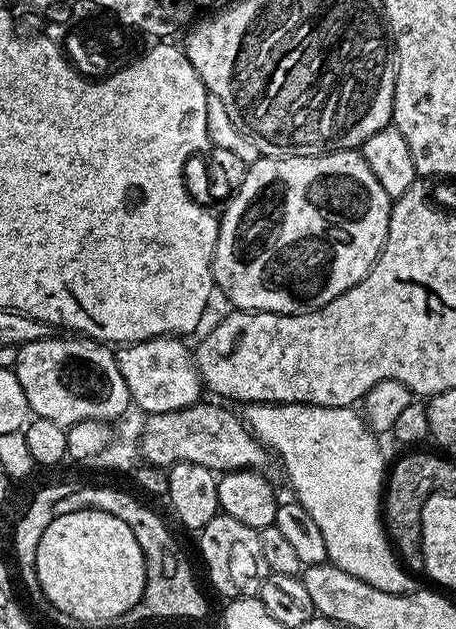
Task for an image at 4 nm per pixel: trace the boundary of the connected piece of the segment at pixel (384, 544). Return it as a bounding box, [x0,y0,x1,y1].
[241,403,417,593]

